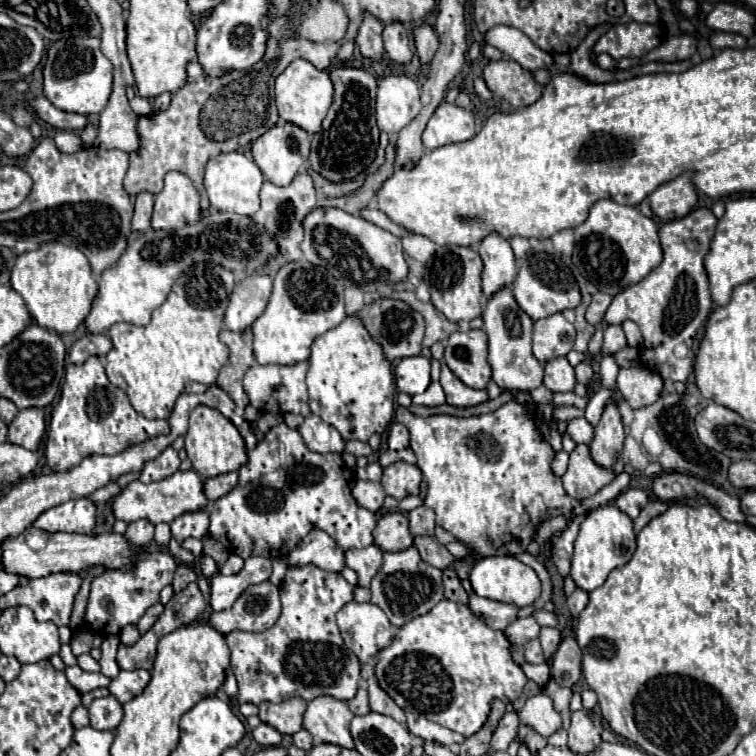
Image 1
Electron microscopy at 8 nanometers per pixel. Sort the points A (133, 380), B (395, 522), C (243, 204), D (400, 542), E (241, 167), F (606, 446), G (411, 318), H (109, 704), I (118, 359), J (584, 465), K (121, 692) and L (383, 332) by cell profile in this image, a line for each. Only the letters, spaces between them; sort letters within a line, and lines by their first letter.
A I
B D
C E
F
G L
H
J
K

